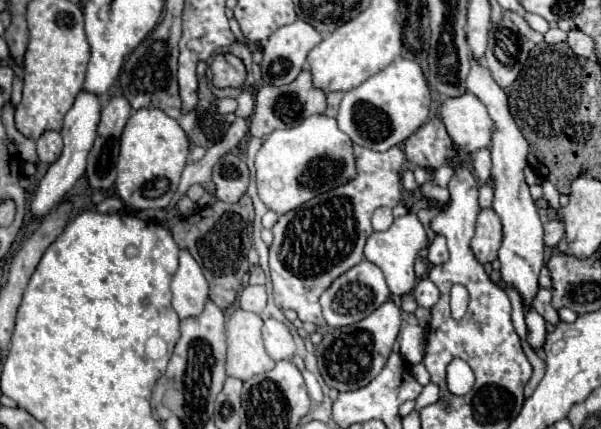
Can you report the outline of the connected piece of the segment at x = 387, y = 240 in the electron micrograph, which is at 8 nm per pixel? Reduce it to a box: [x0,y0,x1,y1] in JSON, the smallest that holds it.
[364,209,428,299]

